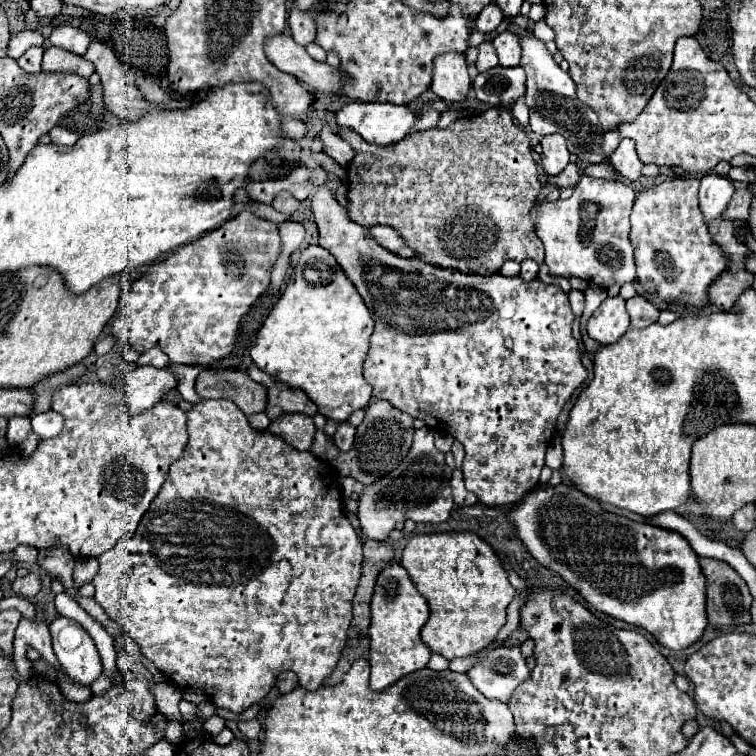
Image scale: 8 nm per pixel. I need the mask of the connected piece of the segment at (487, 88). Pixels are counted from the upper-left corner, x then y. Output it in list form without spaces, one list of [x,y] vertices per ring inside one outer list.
[[[521,66],[491,68],[473,80],[473,90],[483,104],[507,106],[525,94],[525,72]]]

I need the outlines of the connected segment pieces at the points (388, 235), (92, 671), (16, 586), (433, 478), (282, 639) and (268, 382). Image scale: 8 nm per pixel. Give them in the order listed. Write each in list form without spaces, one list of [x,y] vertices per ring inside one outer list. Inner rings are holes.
[[[373,226],[369,228],[373,238],[387,250],[391,250],[393,254],[401,256],[401,258],[415,258],[415,250],[411,250],[407,246],[407,242],[391,228],[391,226]]]
[[[65,616],[51,622],[53,652],[71,680],[89,686],[101,672],[101,658],[87,630]]]
[[[27,574],[13,582],[13,592],[23,598],[33,598],[41,590],[41,578],[37,574]]]
[[[423,426],[415,430],[411,452],[399,462],[399,466],[393,468],[383,480],[377,480],[375,484],[363,488],[357,506],[363,538],[385,542],[389,534],[395,530],[395,522],[405,520],[425,524],[445,522],[453,508],[449,480],[451,480],[451,468],[445,464],[445,454],[435,448],[431,428]]]
[[[203,400],[187,412],[189,442],[181,460],[169,468],[169,476],[161,492],[143,514],[143,522],[135,534],[123,536],[109,552],[99,558],[99,572],[93,580],[95,602],[107,612],[107,616],[123,626],[129,638],[141,648],[143,656],[149,658],[169,682],[183,690],[201,690],[207,698],[225,710],[235,714],[245,712],[249,706],[261,702],[273,688],[279,672],[291,670],[297,674],[299,684],[307,690],[317,690],[325,678],[331,676],[341,650],[347,642],[347,630],[353,618],[351,600],[355,596],[361,576],[361,540],[341,510],[339,478],[333,466],[321,462],[311,452],[299,452],[291,448],[283,438],[257,432],[249,426],[245,414],[231,400]]]
[[[251,364],[247,368],[247,374],[263,384],[267,388],[267,408],[265,414],[275,420],[281,414],[293,414],[293,412],[301,412],[301,414],[317,414],[317,406],[307,398],[307,394],[299,388],[293,388],[281,380],[271,378],[267,372],[263,372],[261,368],[257,368],[255,364]]]

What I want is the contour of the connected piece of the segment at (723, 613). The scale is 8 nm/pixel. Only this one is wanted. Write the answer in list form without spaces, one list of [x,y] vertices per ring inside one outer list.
[[[699,558],[707,578],[707,616],[715,626],[737,626],[751,622],[751,602],[747,584],[727,564],[715,558]]]

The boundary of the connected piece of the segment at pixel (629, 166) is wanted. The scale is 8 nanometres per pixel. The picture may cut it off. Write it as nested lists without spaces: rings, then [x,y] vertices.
[[[623,140],[617,150],[613,150],[613,154],[609,156],[609,162],[611,166],[627,180],[639,180],[641,178],[641,160],[635,152],[635,144],[631,140]]]

